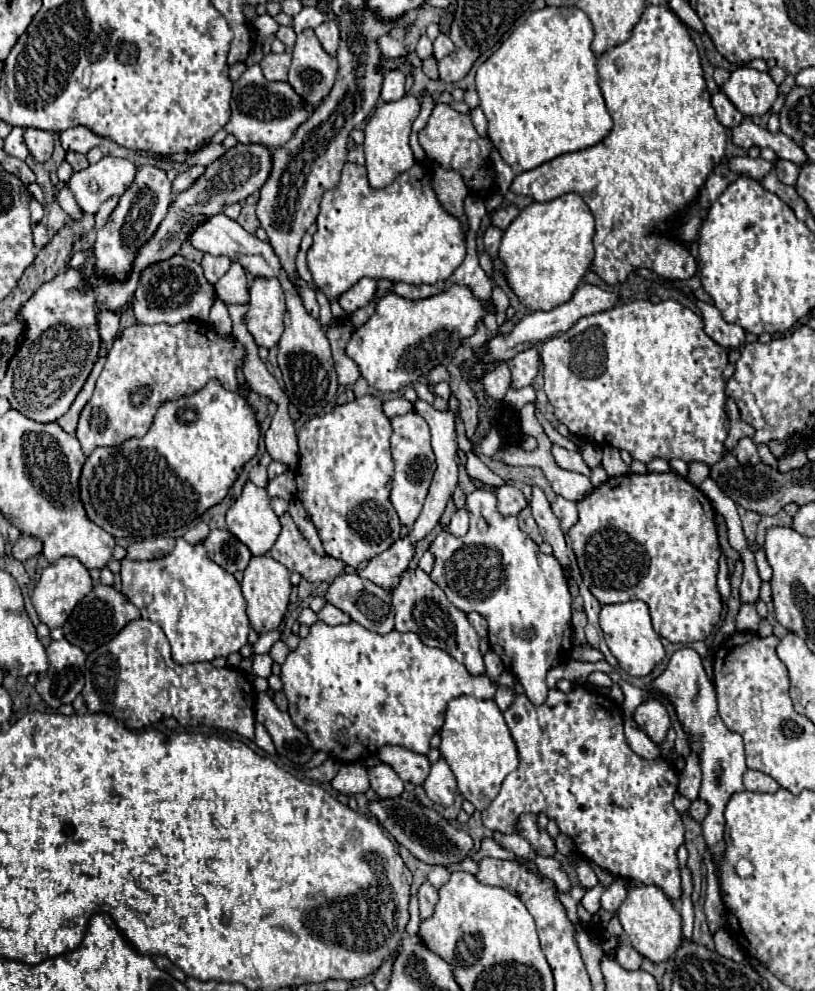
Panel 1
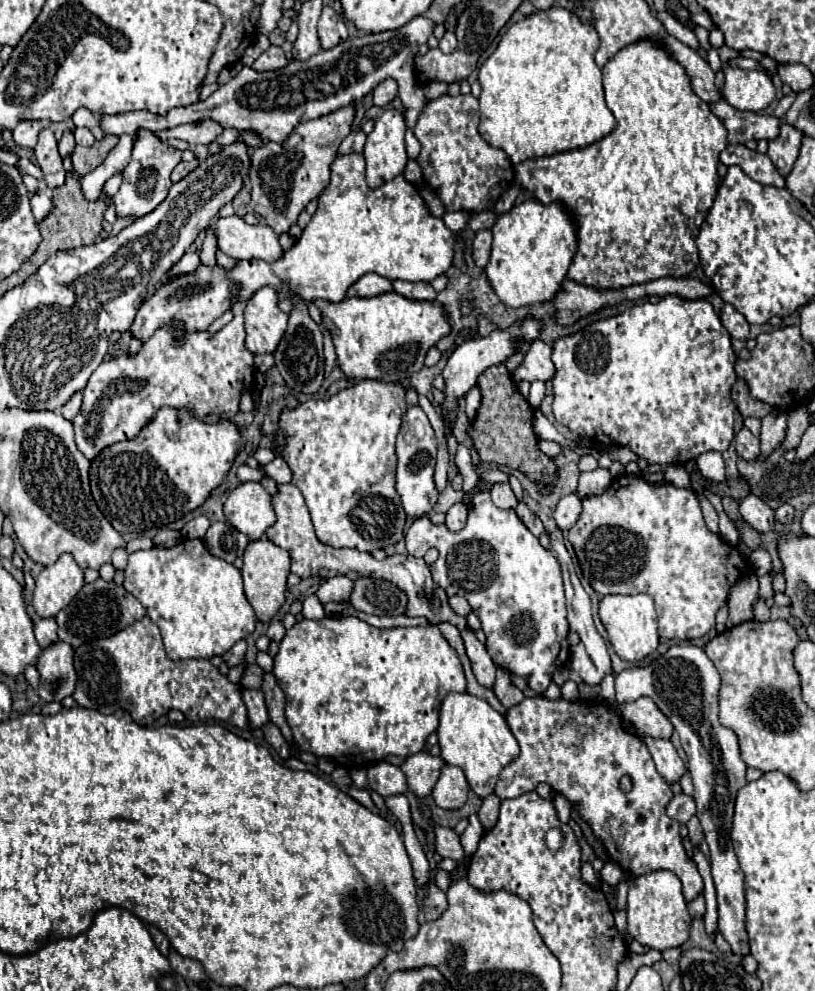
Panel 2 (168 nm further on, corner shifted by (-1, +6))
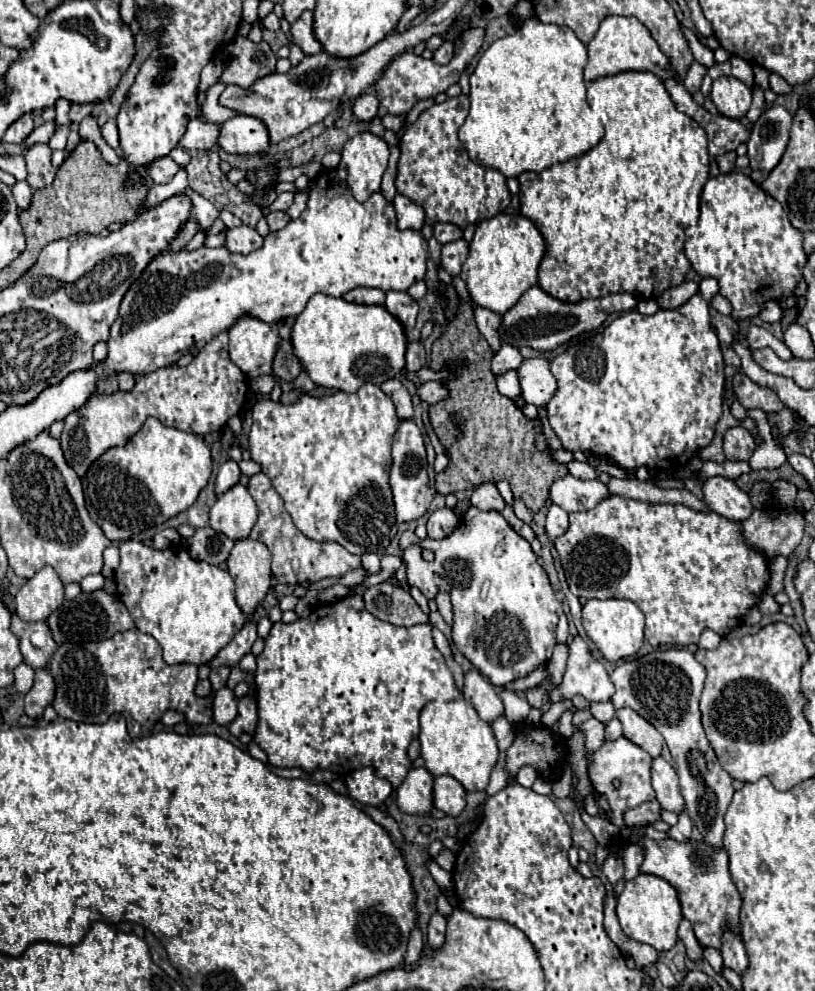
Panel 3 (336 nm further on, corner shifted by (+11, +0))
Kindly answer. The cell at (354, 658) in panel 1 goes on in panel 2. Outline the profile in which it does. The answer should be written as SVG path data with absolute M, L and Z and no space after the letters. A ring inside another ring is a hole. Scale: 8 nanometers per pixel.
M323 617L319 621L309 621L303 619L301 623L295 623L293 629L287 631L285 639L279 645L279 653L275 657L275 667L273 675L279 681L279 687L285 687L285 717L293 729L293 739L299 745L299 749L309 751L319 757L331 757L337 765L341 767L365 767L365 763L375 763L381 761L385 755L397 755L397 757L409 757L413 753L419 753L425 747L427 737L437 729L439 725L439 709L441 701L445 699L447 693L451 691L465 691L467 689L467 679L461 667L461 661L455 653L455 649L447 643L439 627L433 625L419 625L419 627L393 627L393 629L377 629L367 623L363 623L357 617Z

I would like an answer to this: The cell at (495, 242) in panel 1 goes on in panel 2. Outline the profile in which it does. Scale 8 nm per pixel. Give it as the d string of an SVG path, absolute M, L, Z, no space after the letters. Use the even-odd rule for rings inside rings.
M489 229L477 231L475 241L473 241L473 257L475 257L475 263L477 263L479 269L483 269L489 263L491 241L493 241L493 233Z

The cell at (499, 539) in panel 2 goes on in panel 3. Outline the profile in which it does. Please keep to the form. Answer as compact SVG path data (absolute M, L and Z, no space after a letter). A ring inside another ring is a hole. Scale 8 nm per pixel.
M469 507L453 535L441 541L419 541L417 537L411 541L435 553L427 583L411 579L413 585L427 597L433 597L429 593L437 593L439 589L451 595L453 643L481 675L493 685L503 687L527 677L535 667L551 659L557 621L563 613L561 601L555 597L547 573L531 551L529 541L521 539L521 535L505 523L501 513Z

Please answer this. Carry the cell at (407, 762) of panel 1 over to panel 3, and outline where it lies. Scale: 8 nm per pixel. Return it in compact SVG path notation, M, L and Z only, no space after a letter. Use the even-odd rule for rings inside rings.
M409 769L397 789L397 805L403 813L429 815L433 809L433 775L425 769Z

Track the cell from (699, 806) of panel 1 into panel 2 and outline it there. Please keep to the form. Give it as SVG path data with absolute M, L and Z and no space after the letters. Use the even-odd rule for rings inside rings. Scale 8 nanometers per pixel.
M685 793L675 795L669 801L669 805L667 805L667 815L673 817L673 819L677 819L679 823L687 823L695 813L697 813L695 799L689 797L689 795L685 795Z

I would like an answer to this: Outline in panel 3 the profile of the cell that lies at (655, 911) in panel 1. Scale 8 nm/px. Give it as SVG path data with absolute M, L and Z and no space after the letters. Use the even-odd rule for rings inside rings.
M641 873L625 883L625 889L617 897L617 917L629 939L647 943L657 951L669 951L677 943L677 927L683 919L675 887L669 881L647 873Z

